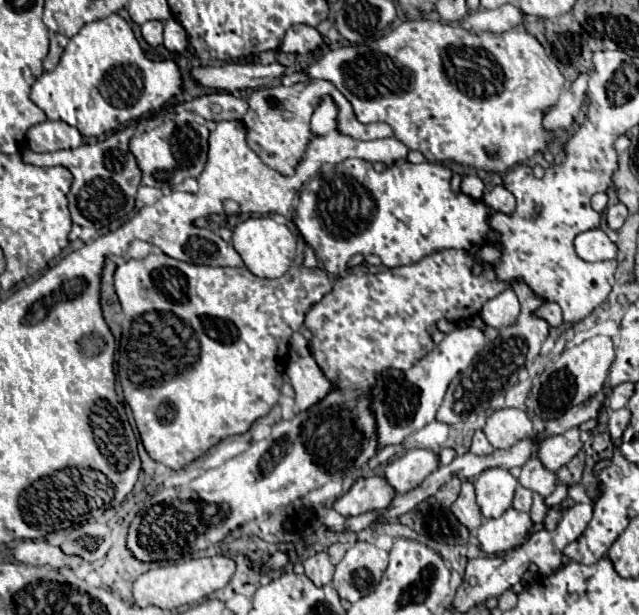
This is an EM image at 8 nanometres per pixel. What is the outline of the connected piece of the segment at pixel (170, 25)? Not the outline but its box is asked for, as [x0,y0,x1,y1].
[164,19,188,53]

